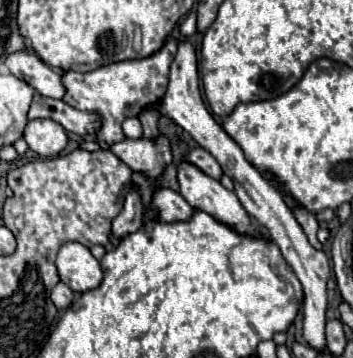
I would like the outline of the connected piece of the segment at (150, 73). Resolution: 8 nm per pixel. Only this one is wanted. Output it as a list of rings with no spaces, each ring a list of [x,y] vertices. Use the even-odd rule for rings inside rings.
[[[168,39],[166,45],[158,53],[144,57],[144,59],[110,63],[110,65],[98,67],[88,73],[64,71],[62,85],[66,93],[62,101],[78,111],[92,111],[100,115],[100,129],[96,131],[96,139],[108,145],[114,145],[126,139],[122,133],[124,119],[138,117],[142,109],[158,103],[164,97],[166,85],[168,85],[168,71],[170,71],[170,63],[174,61],[174,57],[176,57],[176,41]]]

